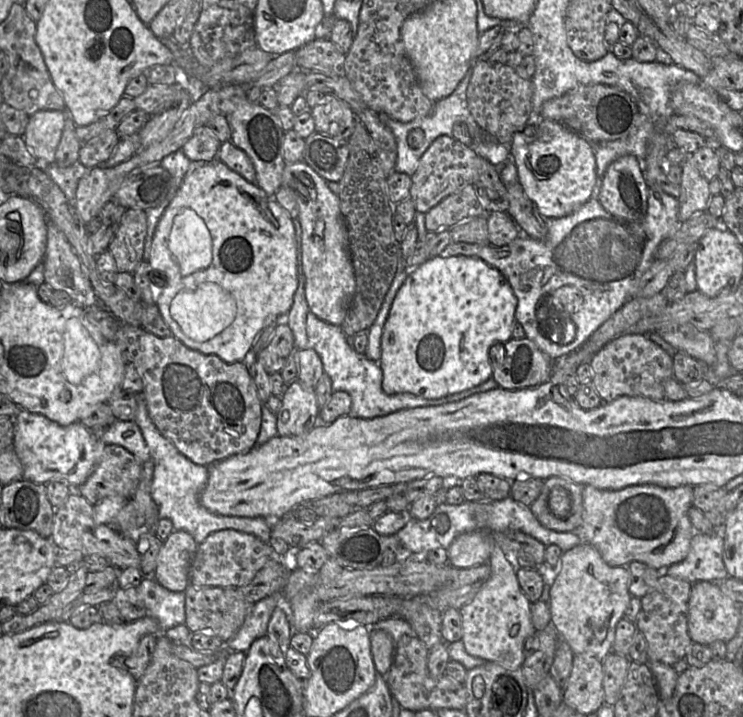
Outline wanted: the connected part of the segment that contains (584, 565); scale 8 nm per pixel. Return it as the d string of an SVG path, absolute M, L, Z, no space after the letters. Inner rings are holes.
M582 541L562 553L559 567L551 575L551 626L574 654L592 654L603 660L613 651L616 625L624 618L632 598L628 567L608 565L595 547Z

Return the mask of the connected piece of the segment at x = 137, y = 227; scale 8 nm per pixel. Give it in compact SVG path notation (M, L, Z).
M127 209L108 248L115 259L118 272L133 274L143 258L146 235L146 212Z

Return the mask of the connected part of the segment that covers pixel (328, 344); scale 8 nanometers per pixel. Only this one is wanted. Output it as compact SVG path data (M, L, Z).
M397 270L378 315L368 330L368 346L365 354L359 354L352 348L348 342L348 337L346 337L344 334L341 326L328 324L320 320L310 311L307 314L306 333L309 348L313 349L320 357L324 373L326 373L331 379L333 392L345 391L351 396L352 405L348 414L351 417L372 419L376 417L387 416L391 413L405 409L444 405L451 402L457 402L473 394L486 392L498 387L497 382L493 379L493 377L491 377L478 386L439 399L426 399L410 393L387 395L383 391L383 373L379 366L379 361L381 358L381 338L392 303L399 289L402 287L407 276L409 275L409 271L410 270Z

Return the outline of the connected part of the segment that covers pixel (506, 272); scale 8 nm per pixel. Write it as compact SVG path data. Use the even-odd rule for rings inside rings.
M650 186L654 190L649 191L648 195L648 208L645 218L640 222L626 221L618 218L600 204L598 199L591 198L585 204L583 204L574 213L561 217L561 218L544 218L545 223L548 227L547 237L543 240L533 239L528 235L520 235L508 245L502 247L495 247L490 244L471 244L465 242L452 243L452 246L446 248L441 253L442 257L450 256L471 256L478 257L487 262L492 267L498 269L510 283L517 299L518 305L515 312L515 318L524 328L526 338L533 341L538 348L544 352L548 357L553 360L558 359L583 345L589 337L614 313L616 313L629 299L634 298L636 288L638 287L639 281L642 275L650 268L655 261L655 253L659 245L666 239L671 238L681 227L682 222L678 218L679 202L678 199L667 194L658 186Z

